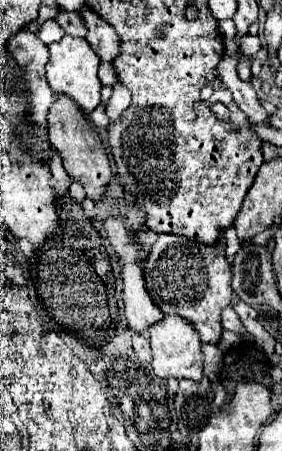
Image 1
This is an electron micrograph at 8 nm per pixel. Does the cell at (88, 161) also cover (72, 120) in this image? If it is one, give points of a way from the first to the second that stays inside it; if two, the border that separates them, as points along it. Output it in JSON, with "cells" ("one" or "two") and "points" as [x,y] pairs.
{"cells":"one","points":[[76,142]]}

